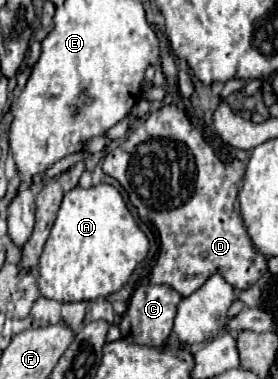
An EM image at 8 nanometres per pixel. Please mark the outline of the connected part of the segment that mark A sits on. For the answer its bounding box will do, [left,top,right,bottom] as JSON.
[40,184,148,302]

